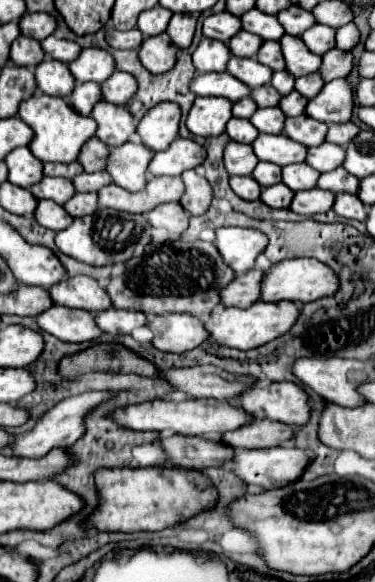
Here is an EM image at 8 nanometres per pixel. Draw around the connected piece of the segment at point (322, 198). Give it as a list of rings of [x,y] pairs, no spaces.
[[[312,188],[312,190],[304,190],[304,192],[296,192],[290,210],[302,216],[312,216],[318,212],[328,212],[332,210],[336,194],[328,192],[328,190],[320,190],[320,188]]]

